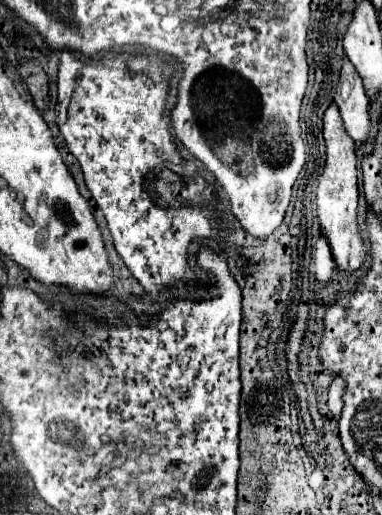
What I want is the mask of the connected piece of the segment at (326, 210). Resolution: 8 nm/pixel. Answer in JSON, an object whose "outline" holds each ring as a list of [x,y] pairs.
{"outline":[[[334,104],[324,112],[324,140],[326,140],[326,164],[316,190],[316,212],[320,230],[332,250],[332,258],[340,272],[356,272],[366,260],[366,246],[358,230],[358,178],[356,178],[356,154],[354,142],[342,132],[342,122]]]}

